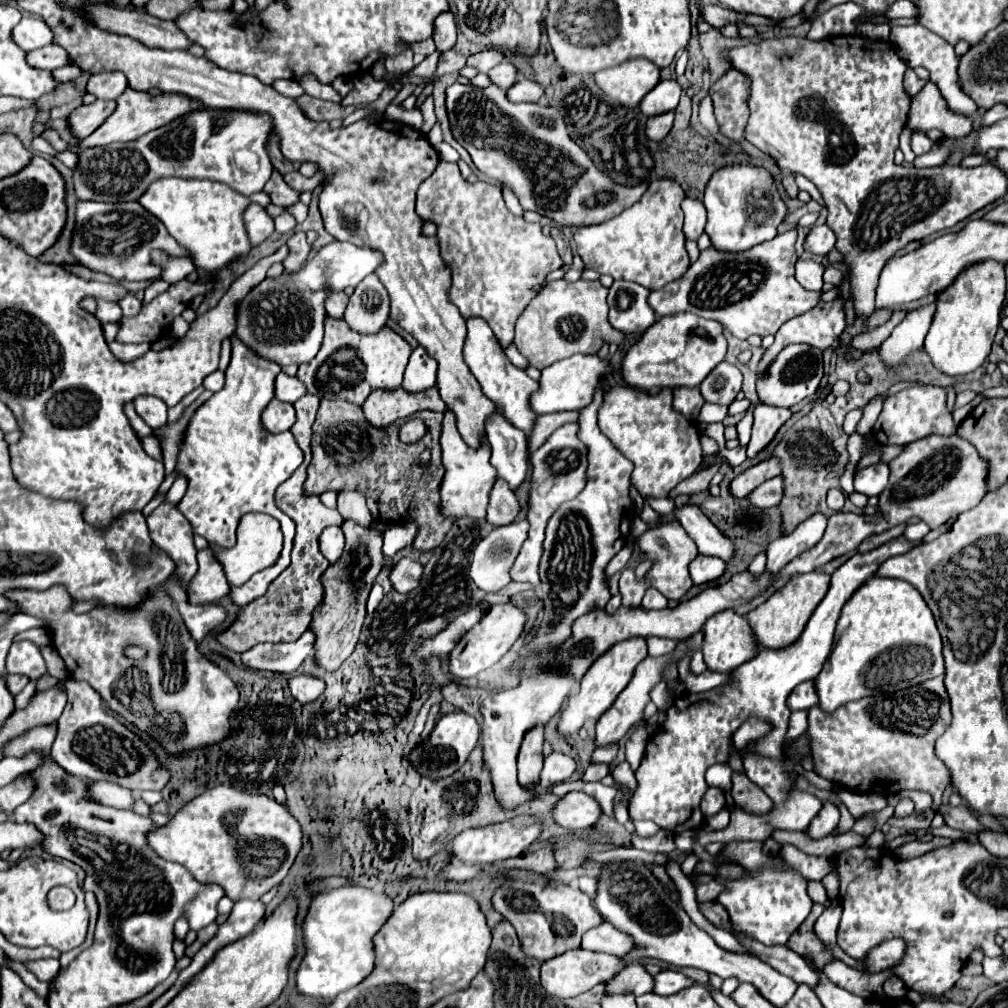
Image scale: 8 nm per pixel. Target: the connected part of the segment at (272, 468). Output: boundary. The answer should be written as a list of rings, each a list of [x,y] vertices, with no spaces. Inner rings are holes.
[[[232,335],[232,361],[226,369],[226,385],[196,411],[178,457],[178,469],[188,477],[188,491],[178,503],[178,509],[194,531],[210,543],[218,543],[226,549],[234,547],[236,527],[244,513],[270,513],[282,525],[284,549],[276,565],[254,573],[246,585],[232,587],[230,597],[240,607],[262,597],[268,591],[268,585],[290,565],[294,541],[294,521],[276,507],[274,491],[296,471],[304,455],[290,431],[274,435],[264,429],[260,419],[264,407],[274,399],[274,379],[278,373],[278,363],[260,357]]]

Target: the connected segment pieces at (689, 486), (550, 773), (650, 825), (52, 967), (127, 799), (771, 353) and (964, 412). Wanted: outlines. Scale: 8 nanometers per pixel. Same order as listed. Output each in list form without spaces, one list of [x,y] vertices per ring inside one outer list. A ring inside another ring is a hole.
[[[719,461],[707,470],[694,473],[684,481],[680,482],[670,493],[669,497],[675,499],[677,496],[693,495],[709,488],[710,481],[718,472],[723,462]]]
[[[550,753],[544,759],[544,769],[540,775],[540,787],[548,789],[556,783],[568,781],[576,771],[576,763],[572,757],[564,755],[564,753]]]
[[[630,821],[634,824],[636,833],[642,837],[652,836],[660,829],[653,821]]]
[[[40,959],[28,963],[28,969],[40,979],[40,981],[52,981],[52,977],[60,971],[58,959]]]
[[[92,781],[88,783],[88,799],[114,807],[114,809],[132,809],[136,797],[130,789],[120,787],[108,781]]]
[[[836,299],[836,301],[830,301],[830,303],[820,303],[820,307],[814,307],[812,311],[806,311],[804,315],[792,317],[776,333],[774,345],[770,349],[766,349],[766,355],[762,357],[762,361],[758,365],[758,375],[764,375],[766,365],[786,345],[808,343],[810,347],[816,347],[816,349],[824,351],[840,339],[844,329],[846,329],[844,299]]]
[[[977,395],[970,403],[955,410],[952,413],[953,420],[955,421],[955,423],[957,424],[962,423],[962,421],[964,421],[964,419],[970,414],[970,411],[972,411],[972,409],[974,409],[976,405],[980,403],[981,400],[982,400],[982,397],[980,395]]]

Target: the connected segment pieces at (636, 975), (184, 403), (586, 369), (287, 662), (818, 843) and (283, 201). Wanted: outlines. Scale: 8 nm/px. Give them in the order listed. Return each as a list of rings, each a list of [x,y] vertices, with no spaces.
[[[642,963],[624,967],[608,985],[606,991],[632,991],[636,997],[654,989],[654,977],[644,969]]]
[[[201,385],[200,387],[196,388],[194,390],[194,393],[192,395],[186,395],[176,407],[170,407],[170,411],[168,411],[168,421],[170,423],[174,423],[174,421],[178,421],[180,417],[182,417],[182,413],[184,413],[184,409],[192,403],[192,401],[196,401],[198,397],[200,397],[200,393],[203,393],[205,391],[205,388]]]
[[[572,355],[568,359],[562,359],[546,369],[542,369],[540,391],[536,391],[536,395],[532,395],[532,409],[538,415],[582,409],[592,403],[600,381],[604,377],[608,377],[612,371],[614,371],[614,367],[612,367],[610,359],[600,359],[598,355]]]
[[[308,629],[296,643],[260,643],[242,653],[242,663],[252,669],[266,669],[276,673],[292,673],[314,651],[316,635]]]
[[[774,831],[770,835],[781,845],[792,844],[806,854],[831,857],[851,847],[862,846],[866,839],[854,831],[840,833],[840,835],[828,835],[822,839],[814,840],[806,837],[804,833],[794,831]]]
[[[274,171],[270,181],[264,185],[264,193],[270,197],[272,205],[278,205],[278,207],[284,207],[284,209],[298,203],[298,197],[300,197],[298,191],[294,191],[292,187],[288,187],[284,183],[284,179],[282,179],[282,175],[278,171]]]

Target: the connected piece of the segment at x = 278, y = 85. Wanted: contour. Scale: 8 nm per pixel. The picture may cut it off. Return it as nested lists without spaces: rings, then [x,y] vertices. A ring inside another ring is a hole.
[[[292,79],[276,80],[272,86],[282,95],[293,99],[296,99],[305,93],[300,84]]]

